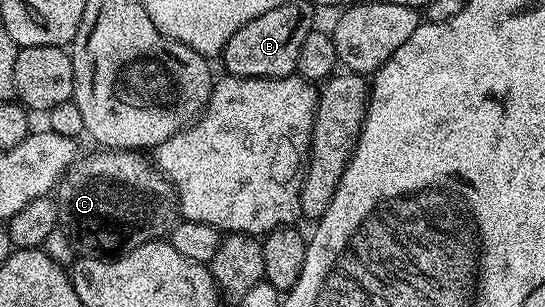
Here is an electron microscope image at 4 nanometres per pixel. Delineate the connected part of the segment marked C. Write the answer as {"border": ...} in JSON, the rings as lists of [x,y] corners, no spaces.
{"border":[[[99,150],[96,156],[72,164],[59,181],[59,223],[79,256],[122,256],[145,242],[164,239],[175,227],[180,219],[179,198],[175,195],[175,188],[152,161],[143,156],[146,155],[135,150]]]}

